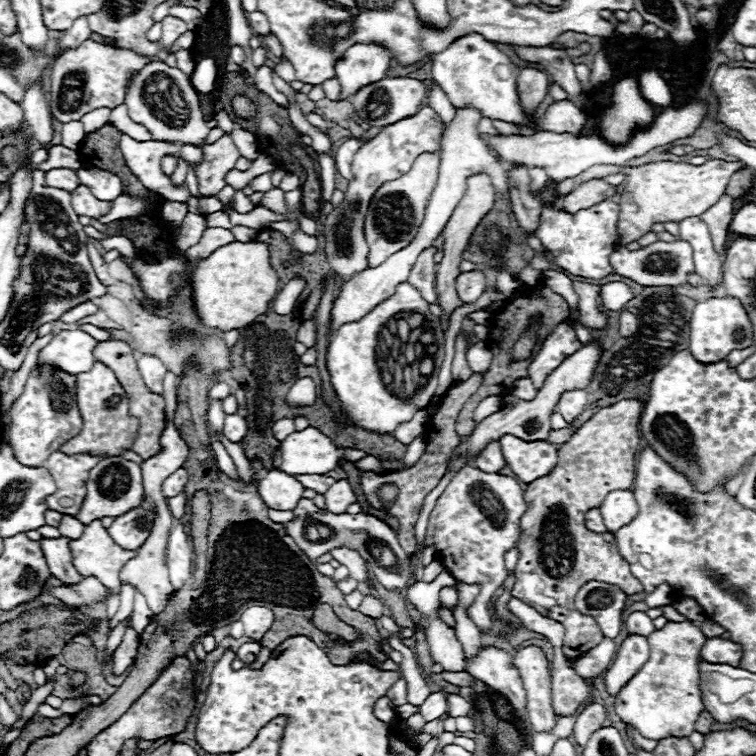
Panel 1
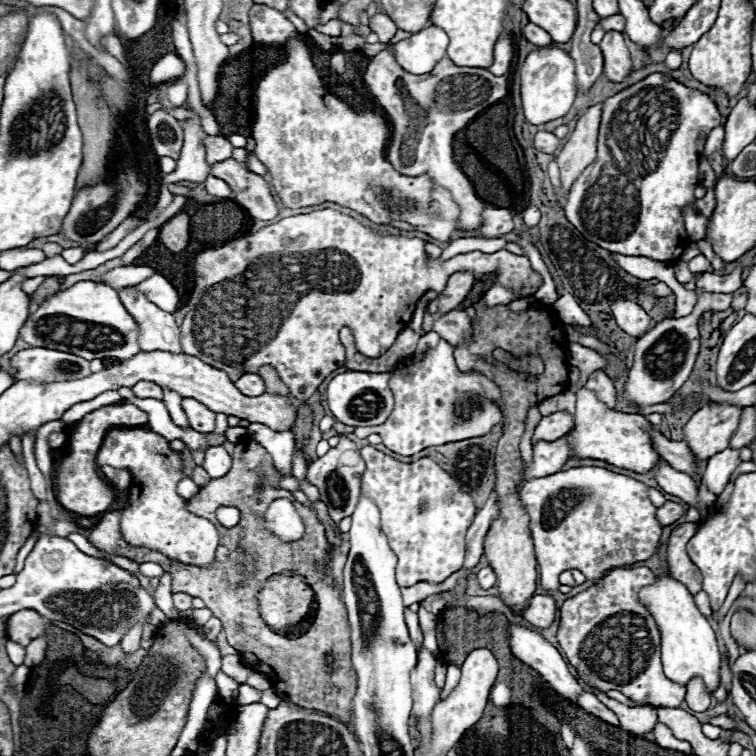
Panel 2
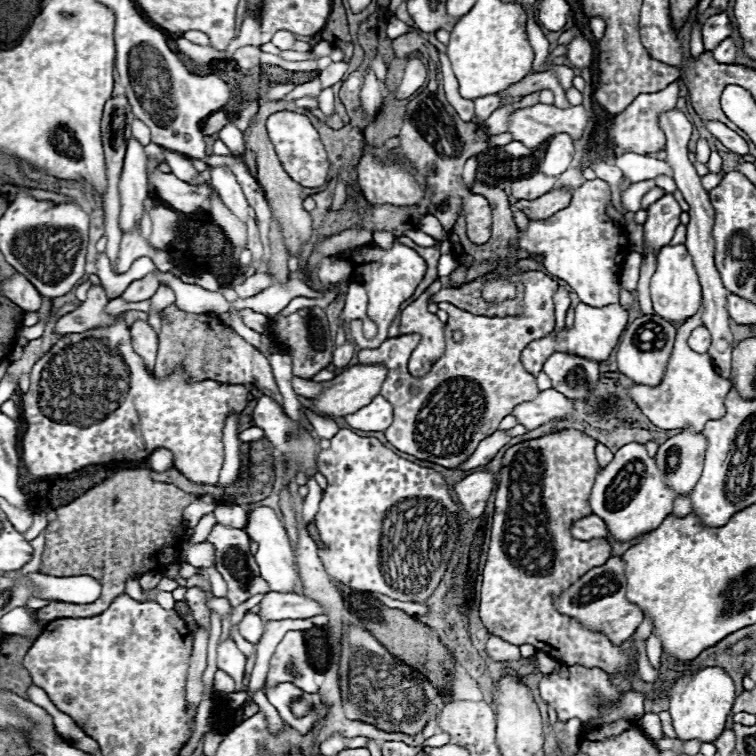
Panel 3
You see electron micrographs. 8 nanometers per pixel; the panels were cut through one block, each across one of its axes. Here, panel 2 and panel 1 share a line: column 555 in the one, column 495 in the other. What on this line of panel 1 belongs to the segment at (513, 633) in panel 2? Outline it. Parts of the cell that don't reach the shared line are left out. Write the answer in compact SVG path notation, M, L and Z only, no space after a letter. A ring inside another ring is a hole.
M486 646L476 658L466 662L466 672L504 694L514 706L516 714L524 716L526 692L522 688L522 678L512 662L512 654L494 646Z

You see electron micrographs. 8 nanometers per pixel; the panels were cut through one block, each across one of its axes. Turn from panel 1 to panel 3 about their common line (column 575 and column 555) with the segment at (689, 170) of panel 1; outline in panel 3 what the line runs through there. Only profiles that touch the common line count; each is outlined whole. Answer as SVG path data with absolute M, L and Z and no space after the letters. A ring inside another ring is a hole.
M534 174L530 178L522 178L512 182L512 196L516 200L534 200L544 196L544 192L550 192L554 186L556 178L552 176L544 176L544 174Z

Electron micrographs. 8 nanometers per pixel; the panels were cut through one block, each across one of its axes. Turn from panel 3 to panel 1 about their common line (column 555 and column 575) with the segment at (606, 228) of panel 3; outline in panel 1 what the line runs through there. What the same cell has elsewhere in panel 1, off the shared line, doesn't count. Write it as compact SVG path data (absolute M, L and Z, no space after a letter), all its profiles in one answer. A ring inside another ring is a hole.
M602 200L588 210L580 210L576 214L566 214L558 210L558 206L544 206L542 216L540 216L540 226L536 236L540 238L542 246L554 256L554 262L574 274L574 276L584 276L592 280L600 280L608 274L612 274L612 266L608 262L610 252L618 246L618 212L620 206L612 200Z

